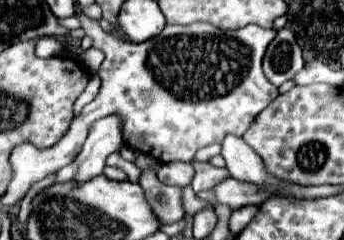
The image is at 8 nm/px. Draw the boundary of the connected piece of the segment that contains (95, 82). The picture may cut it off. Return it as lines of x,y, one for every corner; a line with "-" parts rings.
97,72
93,73
89,79
89,82
83,91
83,93
79,96
79,99
75,101
75,115
79,115
81,113
81,109
89,103
89,101
93,101
96,95
99,92
101,86
101,79

